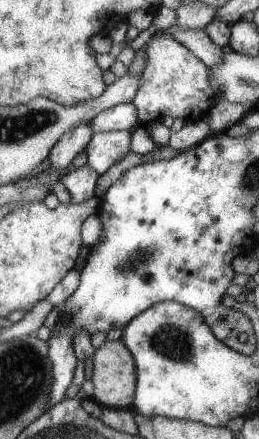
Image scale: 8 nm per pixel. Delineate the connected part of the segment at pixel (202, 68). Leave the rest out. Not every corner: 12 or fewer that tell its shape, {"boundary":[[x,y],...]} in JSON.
{"boundary":[[160,31],[132,102],[147,125],[218,103],[210,68]]}

